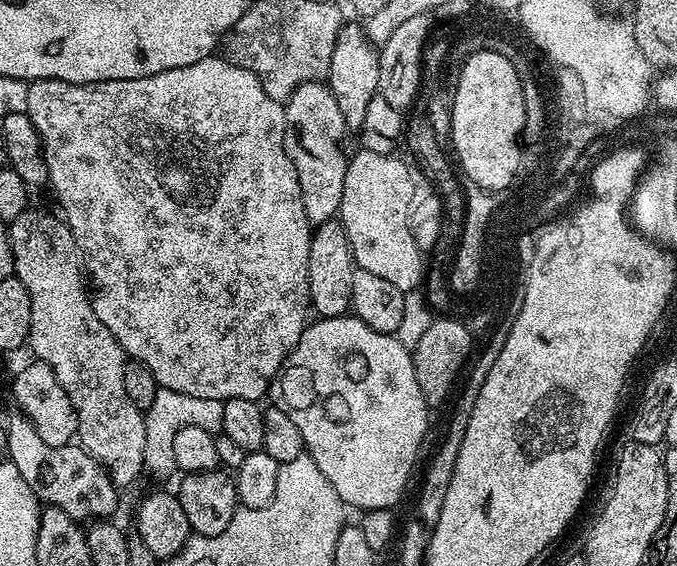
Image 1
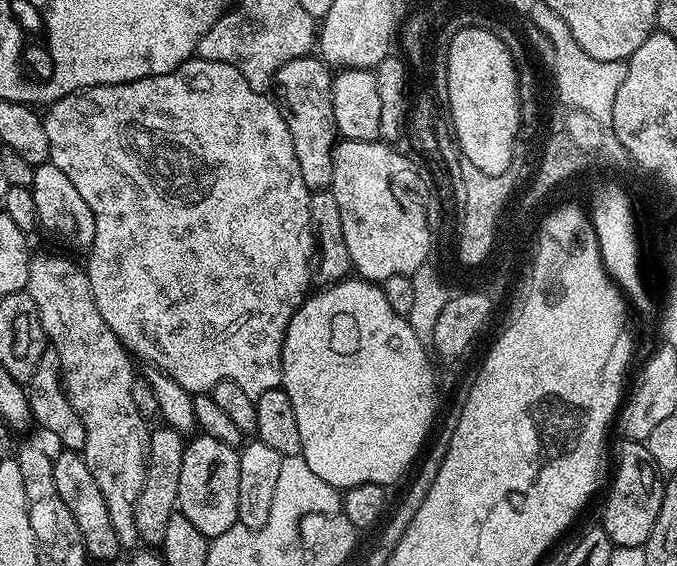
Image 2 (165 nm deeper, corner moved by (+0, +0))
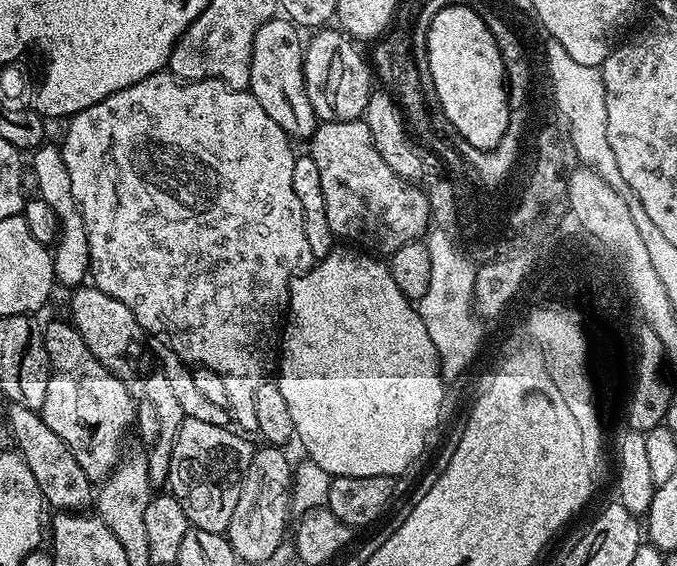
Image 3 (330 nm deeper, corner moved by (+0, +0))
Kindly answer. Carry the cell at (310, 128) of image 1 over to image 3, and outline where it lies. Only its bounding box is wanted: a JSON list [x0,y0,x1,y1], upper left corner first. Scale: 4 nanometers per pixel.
[247,18,318,141]

